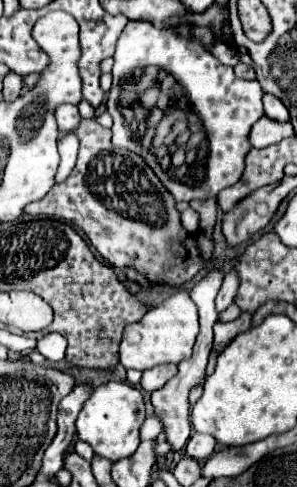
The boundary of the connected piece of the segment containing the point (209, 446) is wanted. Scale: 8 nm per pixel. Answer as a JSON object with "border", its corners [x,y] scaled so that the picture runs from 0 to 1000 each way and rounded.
{"border":[[[650,887],[623,916],[623,932],[657,945],[697,945],[724,928],[724,912],[731,912],[731,903],[717,903],[717,895]]]}

